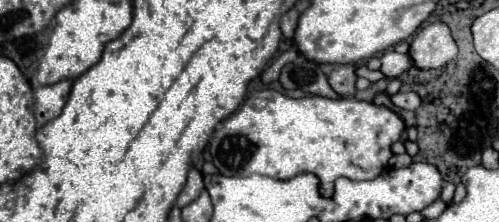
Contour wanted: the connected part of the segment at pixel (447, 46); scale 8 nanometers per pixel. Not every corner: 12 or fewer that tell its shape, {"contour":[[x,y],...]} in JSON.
{"contour":[[444,22],[422,28],[410,44],[418,68],[440,68],[458,46]]}

